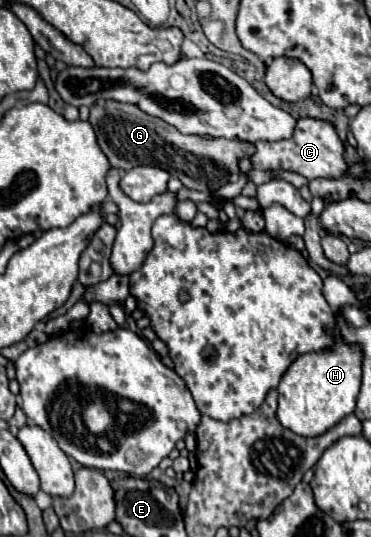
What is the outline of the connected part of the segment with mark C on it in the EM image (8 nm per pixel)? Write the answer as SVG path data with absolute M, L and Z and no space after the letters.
M301 117L297 119L295 133L291 139L283 141L255 141L255 153L249 157L253 169L261 171L293 171L299 173L309 181L317 178L338 179L345 173L347 163L343 159L345 145L341 143L337 129L333 123L313 117Z

